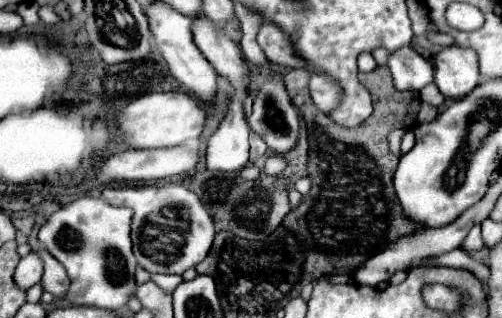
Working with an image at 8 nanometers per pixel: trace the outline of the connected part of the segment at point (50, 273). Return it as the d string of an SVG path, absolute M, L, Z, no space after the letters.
M40 249L38 255L44 261L44 275L42 275L44 291L50 291L58 299L64 297L68 291L68 285L70 285L70 279L66 275L64 267L46 249Z

